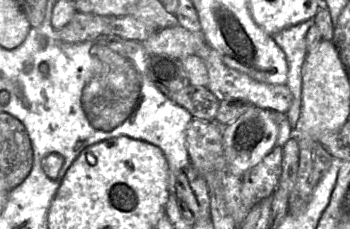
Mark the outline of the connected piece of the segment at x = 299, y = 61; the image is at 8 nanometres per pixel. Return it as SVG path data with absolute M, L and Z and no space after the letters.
M313 20L286 28L273 36L275 43L284 52L287 65L287 85L292 93L292 104L286 116L293 128L299 119L302 106L302 69L307 56L306 35Z

